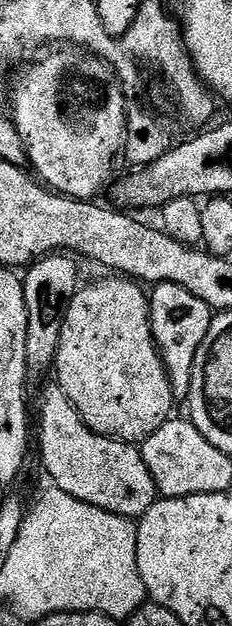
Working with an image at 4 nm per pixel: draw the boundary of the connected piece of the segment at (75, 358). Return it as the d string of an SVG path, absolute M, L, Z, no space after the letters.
M107 275L104 281L86 285L76 292L75 298L69 303L65 323L61 327L61 343L55 356L54 376L59 376L59 388L93 432L115 441L125 441L128 445L142 446L153 431L172 420L171 408L177 405L177 398L173 395L153 339L148 294L142 284L123 275Z

